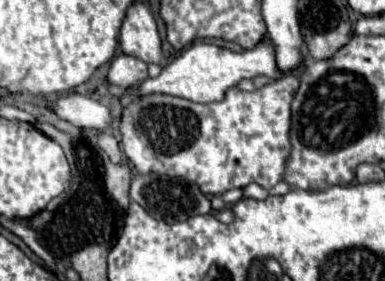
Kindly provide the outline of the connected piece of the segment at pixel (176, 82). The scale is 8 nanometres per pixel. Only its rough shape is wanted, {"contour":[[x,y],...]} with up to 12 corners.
{"contour":[[268,41],[186,47],[136,95],[222,101],[242,79],[282,77]]}

